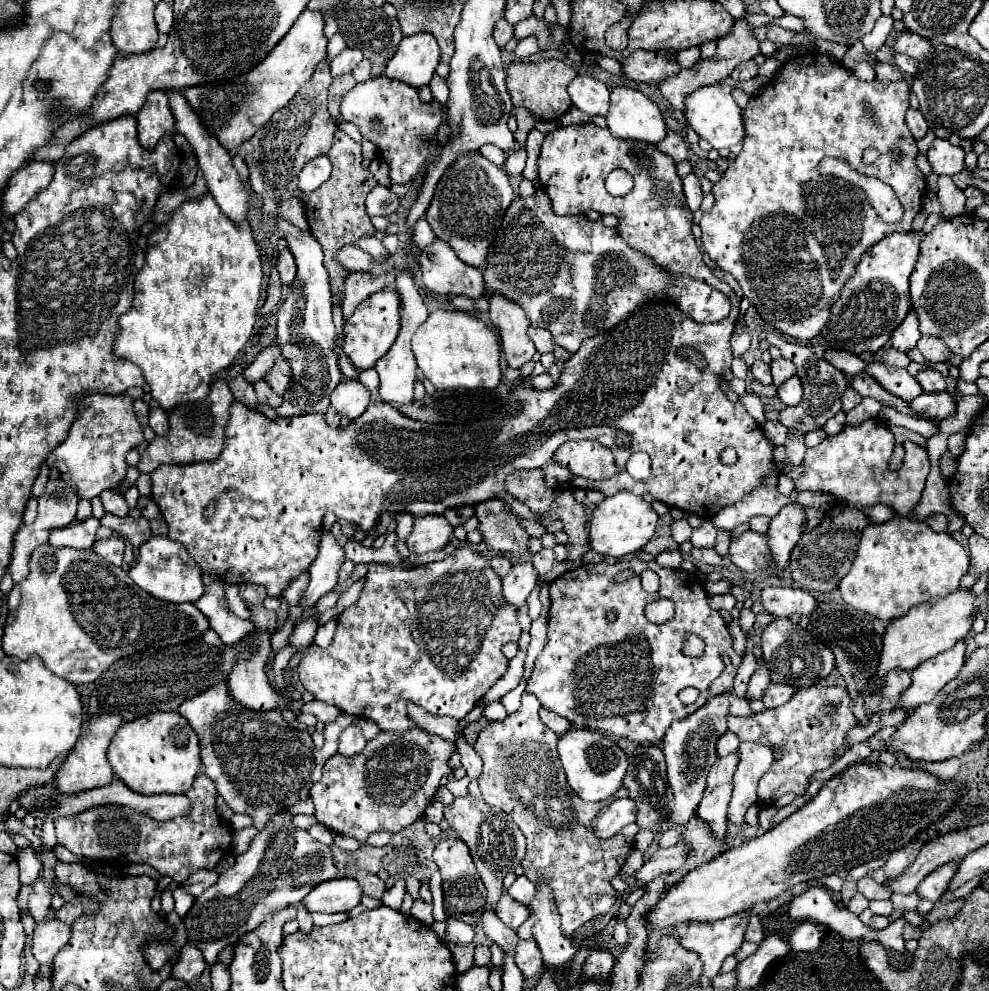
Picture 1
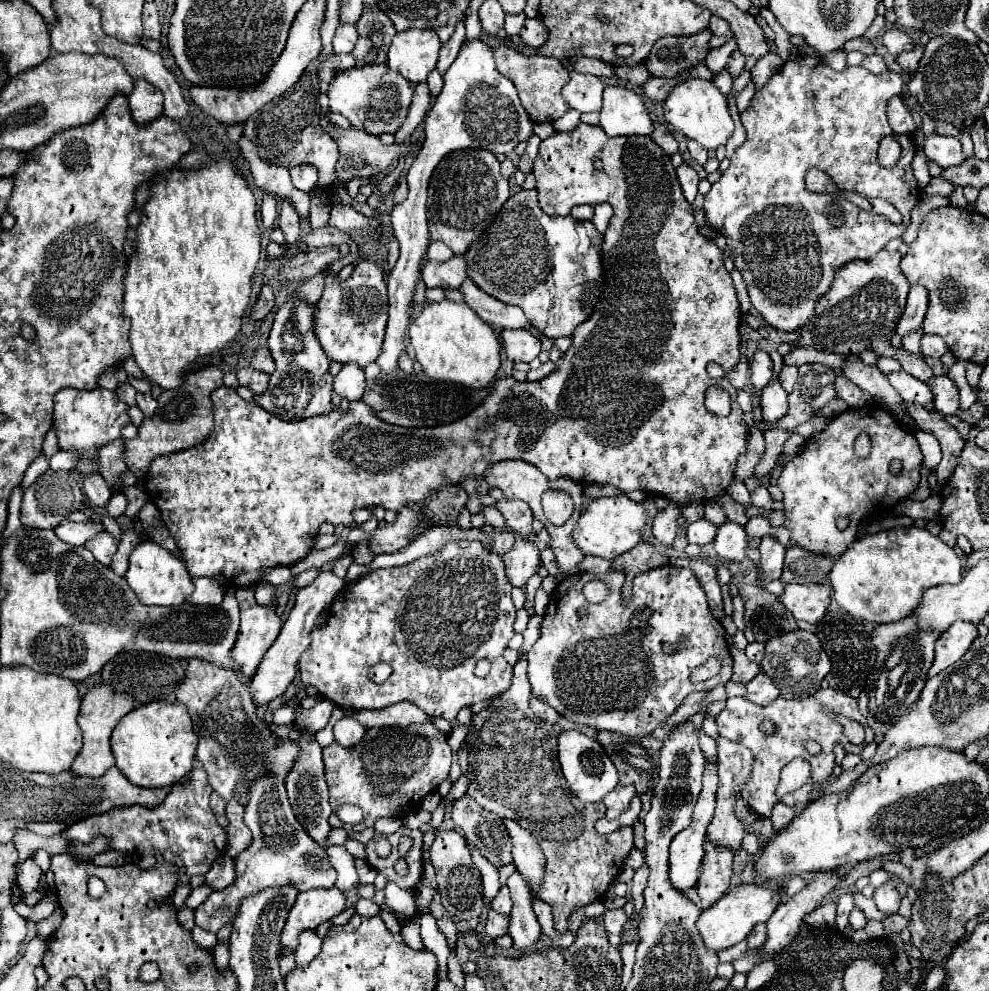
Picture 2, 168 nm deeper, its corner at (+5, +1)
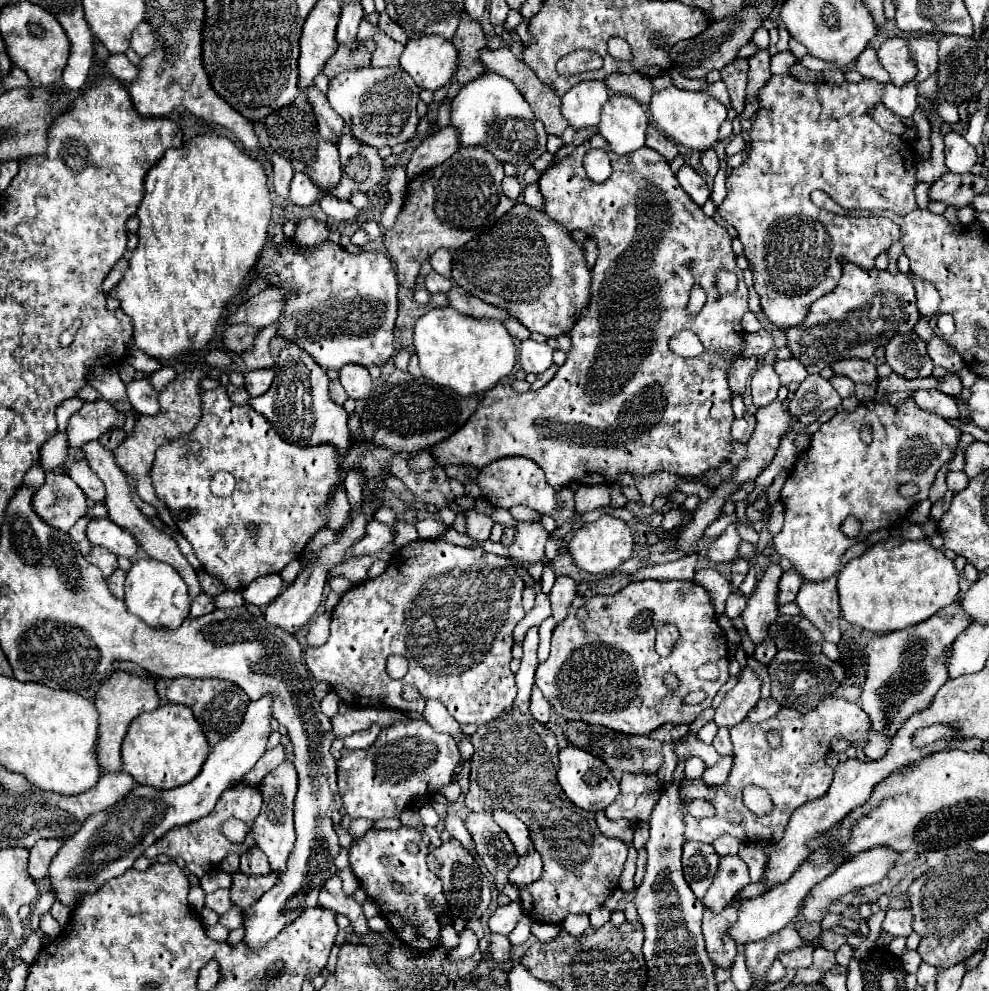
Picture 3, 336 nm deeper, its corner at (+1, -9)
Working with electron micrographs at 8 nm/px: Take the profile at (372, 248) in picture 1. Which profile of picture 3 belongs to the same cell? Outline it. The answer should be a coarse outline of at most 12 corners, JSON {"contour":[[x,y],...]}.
{"contour":[[300,219],[294,239],[304,247],[328,239],[328,227]]}

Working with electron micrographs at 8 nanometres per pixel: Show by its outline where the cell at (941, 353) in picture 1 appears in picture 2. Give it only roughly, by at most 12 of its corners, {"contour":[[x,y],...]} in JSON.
{"contour":[[922,335],[924,355],[936,359],[948,351],[938,335]]}

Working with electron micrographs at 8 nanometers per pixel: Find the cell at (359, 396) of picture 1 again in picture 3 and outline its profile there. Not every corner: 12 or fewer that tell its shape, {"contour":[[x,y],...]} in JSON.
{"contour":[[344,365],[340,373],[348,397],[368,395],[372,377],[364,365]]}

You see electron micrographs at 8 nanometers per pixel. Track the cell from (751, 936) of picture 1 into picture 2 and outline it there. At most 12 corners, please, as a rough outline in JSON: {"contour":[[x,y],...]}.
{"contour":[[758,923],[746,937],[748,947],[756,949],[764,943],[766,925]]}

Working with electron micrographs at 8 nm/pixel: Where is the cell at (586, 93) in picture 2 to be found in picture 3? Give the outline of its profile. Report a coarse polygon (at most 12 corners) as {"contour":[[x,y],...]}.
{"contour":[[582,81],[562,97],[574,131],[594,127],[608,101],[604,81]]}

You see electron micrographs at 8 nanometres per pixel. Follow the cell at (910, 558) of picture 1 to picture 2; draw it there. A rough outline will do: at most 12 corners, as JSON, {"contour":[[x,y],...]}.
{"contour":[[918,527],[856,539],[830,571],[856,619],[904,619],[958,583],[954,547]]}

